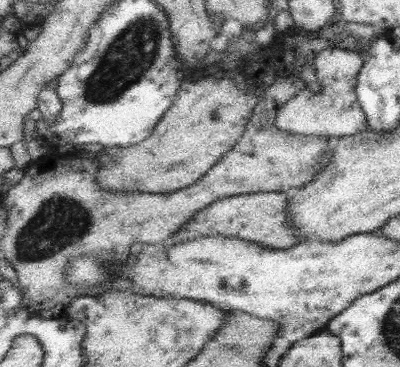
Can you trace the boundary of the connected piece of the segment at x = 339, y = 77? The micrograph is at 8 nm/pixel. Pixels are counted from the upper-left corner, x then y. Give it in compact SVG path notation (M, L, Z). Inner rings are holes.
M333 46L318 52L311 63L316 79L320 84L320 91L314 93L313 90L303 87L292 99L285 101L284 105L278 108L278 129L300 135L324 136L330 142L339 137L353 136L355 133L366 130L367 121L355 96L356 76L362 65L361 52L338 49L338 47Z

